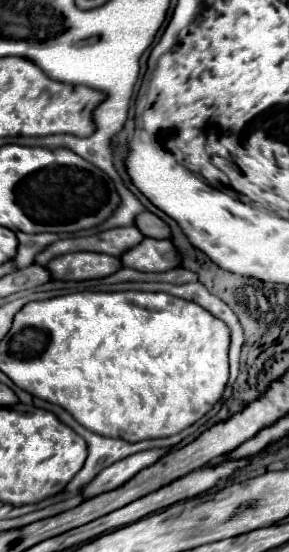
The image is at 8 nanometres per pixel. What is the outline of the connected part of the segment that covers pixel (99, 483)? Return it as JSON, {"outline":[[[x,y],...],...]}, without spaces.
{"outline":[[[156,448],[156,450],[144,450],[140,454],[132,454],[128,458],[122,458],[120,462],[102,470],[88,486],[84,486],[82,492],[92,498],[102,492],[114,490],[114,488],[122,486],[124,482],[128,482],[132,476],[136,476],[140,470],[152,466],[156,460],[160,460],[168,452],[170,452],[170,448]]]}

